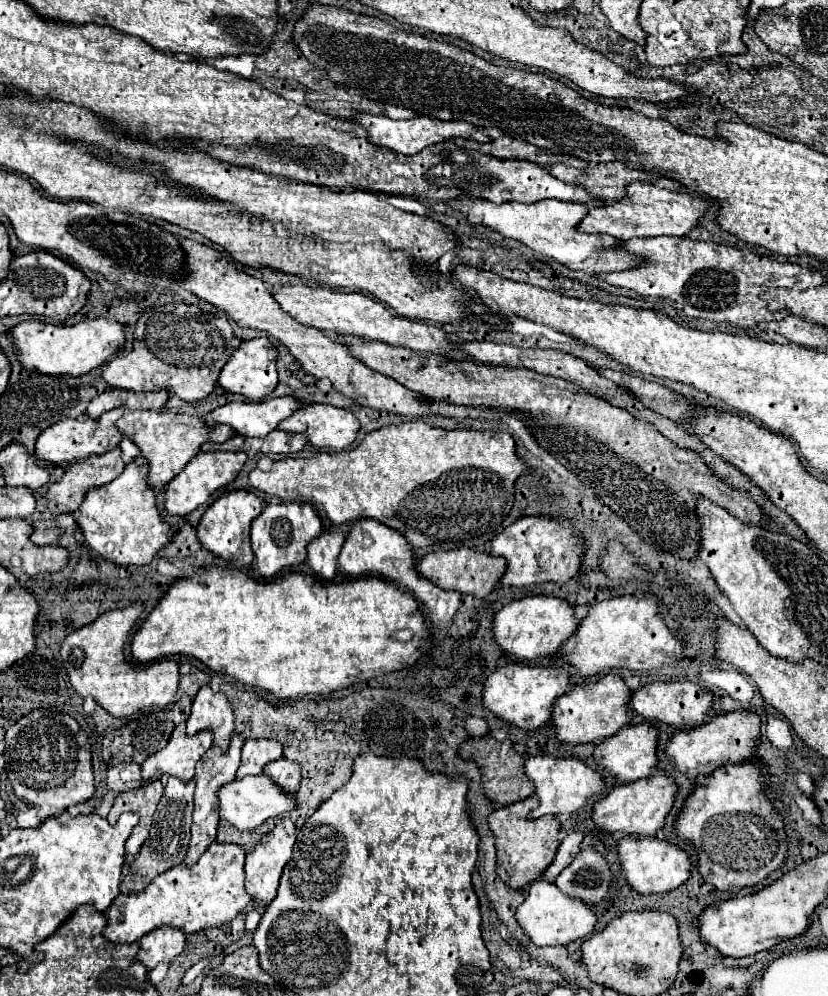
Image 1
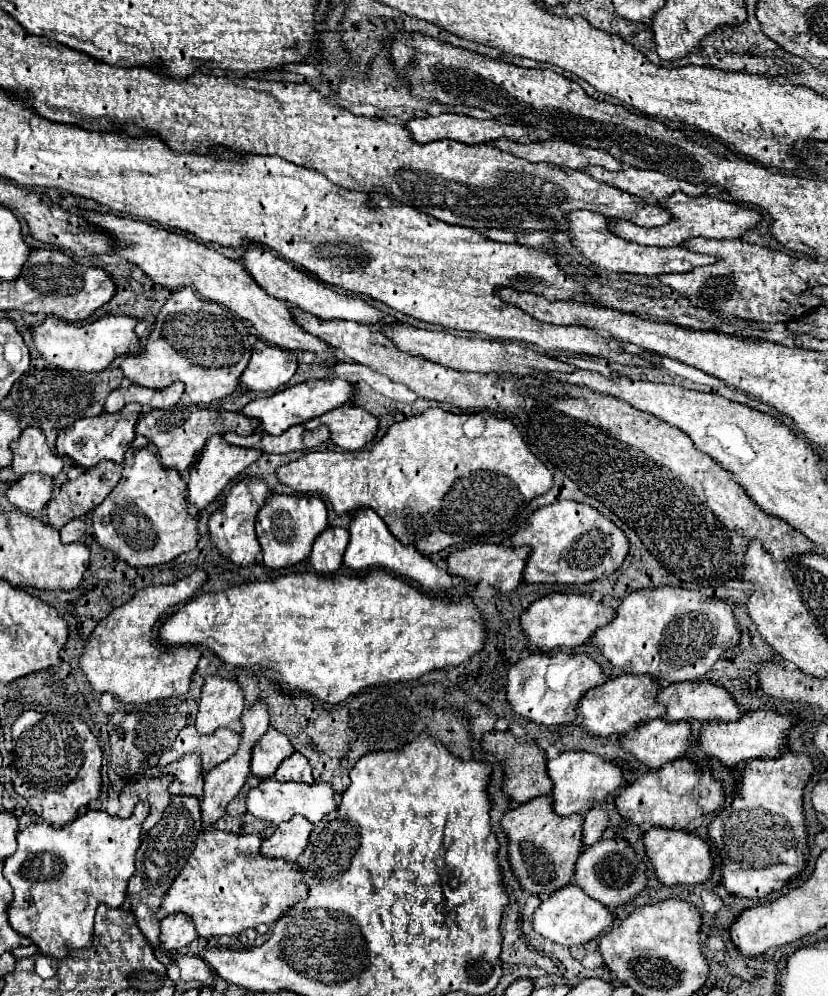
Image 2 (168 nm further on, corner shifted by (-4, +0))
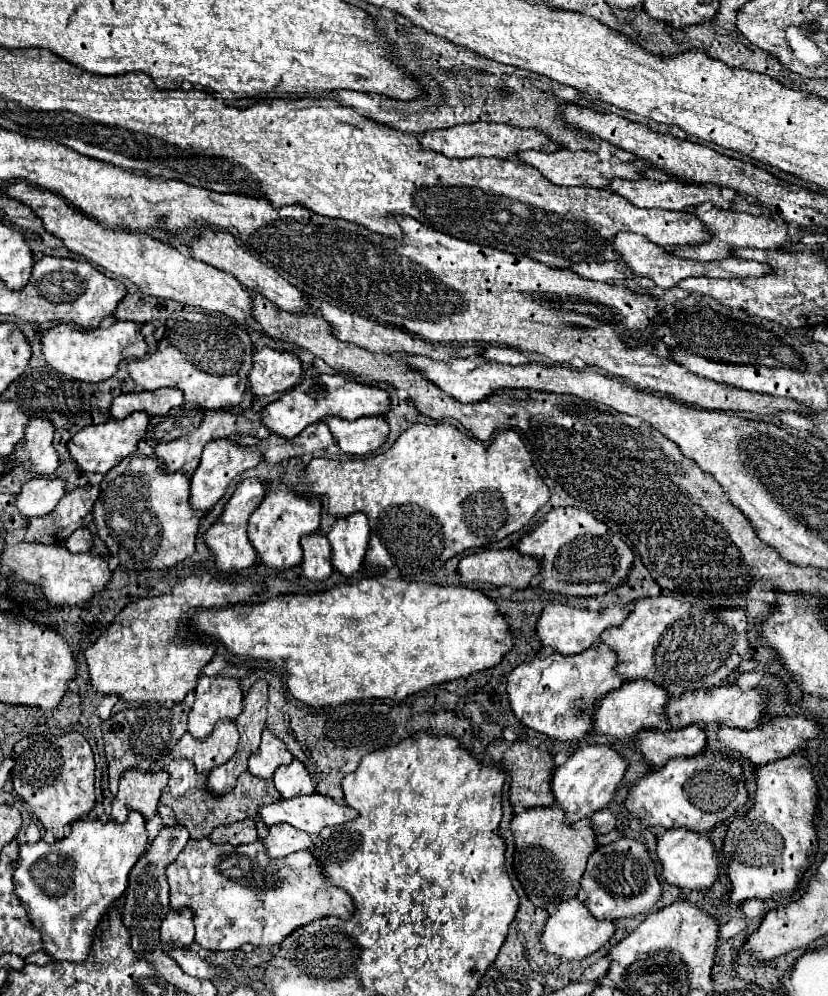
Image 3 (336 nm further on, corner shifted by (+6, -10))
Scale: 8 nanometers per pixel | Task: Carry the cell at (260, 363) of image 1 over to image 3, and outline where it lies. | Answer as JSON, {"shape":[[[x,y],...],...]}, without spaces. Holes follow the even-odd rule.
{"shape":[[[264,347],[252,357],[252,371],[248,373],[250,389],[256,397],[284,393],[300,383],[300,361],[292,353],[282,353]]]}

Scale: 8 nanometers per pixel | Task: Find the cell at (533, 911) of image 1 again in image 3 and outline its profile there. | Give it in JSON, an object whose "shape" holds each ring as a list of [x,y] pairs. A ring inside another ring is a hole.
{"shape":[[[578,897],[568,899],[560,905],[560,909],[548,917],[544,923],[544,929],[540,933],[540,945],[546,953],[554,953],[564,959],[582,959],[600,947],[608,943],[608,939],[614,935],[614,923],[612,921],[600,921],[590,915],[590,911],[582,905]]]}

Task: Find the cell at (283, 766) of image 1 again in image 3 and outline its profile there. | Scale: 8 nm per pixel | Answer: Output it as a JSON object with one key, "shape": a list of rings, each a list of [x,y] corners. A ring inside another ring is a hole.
{"shape":[[[294,759],[290,765],[284,765],[284,767],[276,769],[274,785],[276,785],[278,793],[282,795],[282,799],[302,797],[302,795],[312,795],[314,793],[310,773],[306,771],[306,767],[298,759]]]}

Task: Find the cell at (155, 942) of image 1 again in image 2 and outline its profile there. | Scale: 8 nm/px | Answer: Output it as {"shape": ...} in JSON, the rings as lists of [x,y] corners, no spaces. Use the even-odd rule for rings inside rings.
{"shape":[[[168,915],[160,921],[160,947],[166,951],[182,951],[186,945],[190,945],[198,935],[192,927],[192,919],[186,915]]]}

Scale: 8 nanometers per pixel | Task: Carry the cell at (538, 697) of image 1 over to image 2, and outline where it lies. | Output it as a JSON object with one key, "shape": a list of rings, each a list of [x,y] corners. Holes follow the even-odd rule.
{"shape":[[[530,653],[510,667],[506,695],[518,715],[532,719],[540,725],[566,725],[576,721],[580,697],[592,687],[604,683],[606,679],[608,677],[604,675],[602,667],[588,655]]]}

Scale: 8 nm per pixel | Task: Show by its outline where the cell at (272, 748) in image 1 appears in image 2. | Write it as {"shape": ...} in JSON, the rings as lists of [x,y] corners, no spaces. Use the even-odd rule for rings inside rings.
{"shape":[[[274,727],[254,745],[252,751],[252,773],[258,777],[270,777],[278,769],[278,765],[294,753],[290,739],[286,739]]]}

